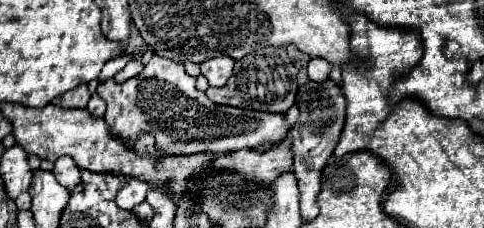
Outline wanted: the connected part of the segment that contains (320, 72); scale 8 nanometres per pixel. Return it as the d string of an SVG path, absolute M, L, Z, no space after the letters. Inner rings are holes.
M313 58L307 66L309 70L309 78L313 82L321 82L321 80L327 80L329 78L329 72L331 72L331 64L325 62L323 58Z

